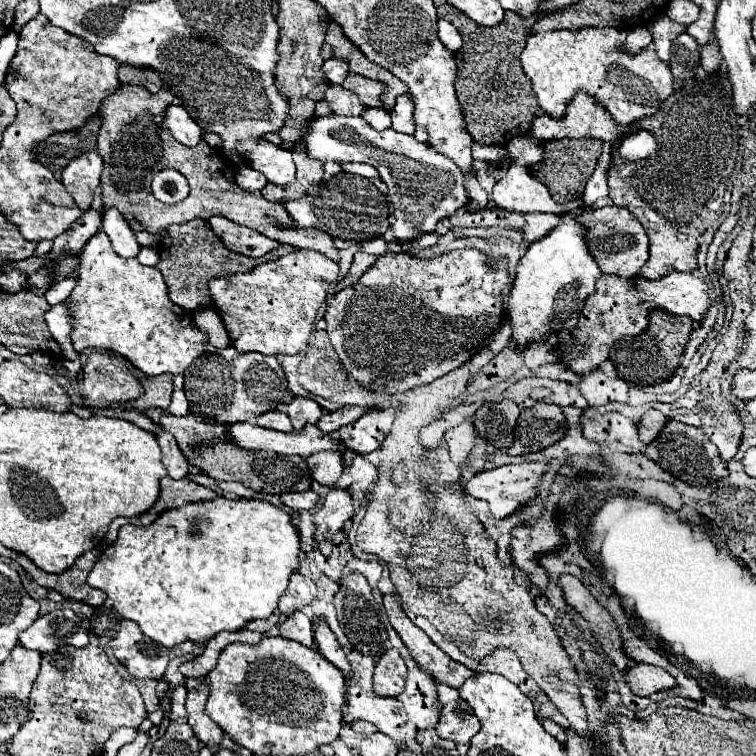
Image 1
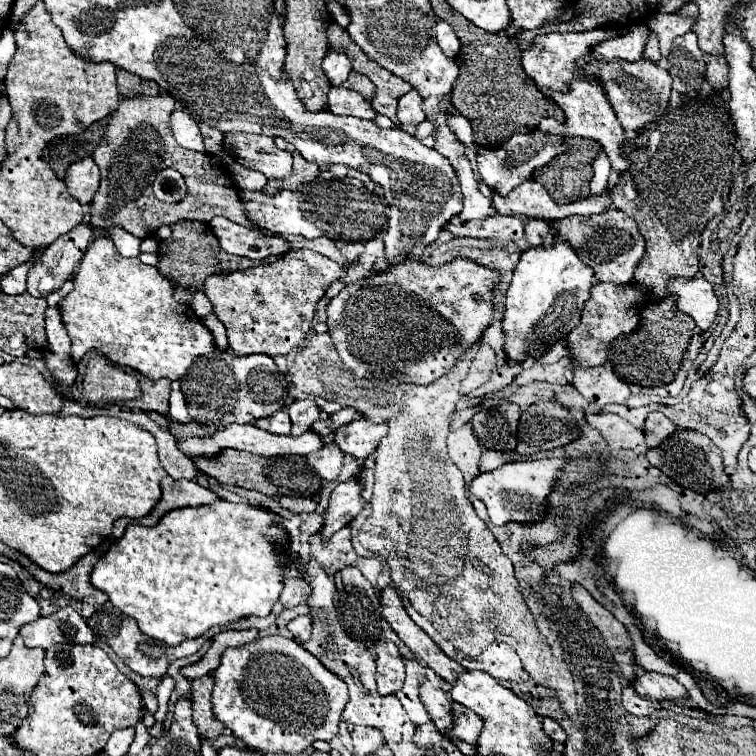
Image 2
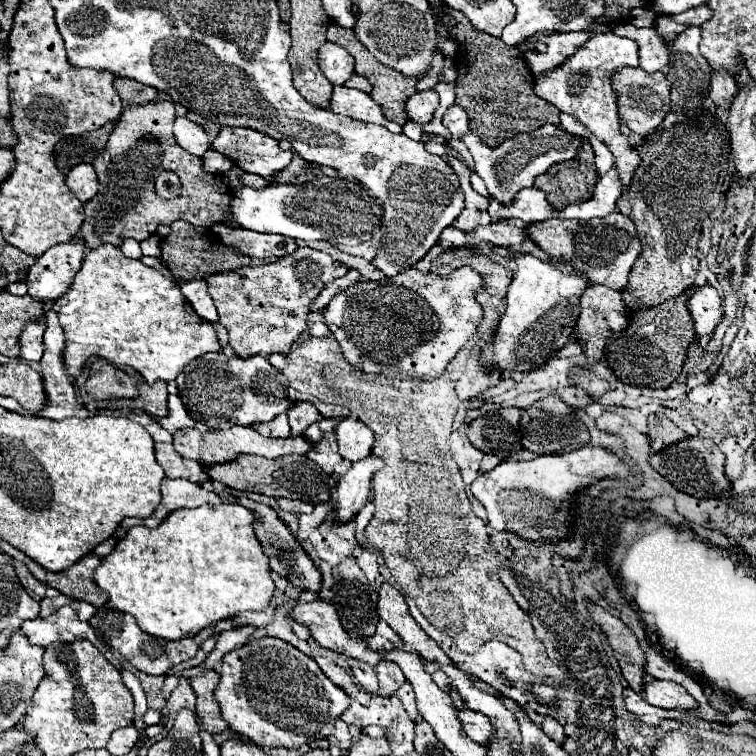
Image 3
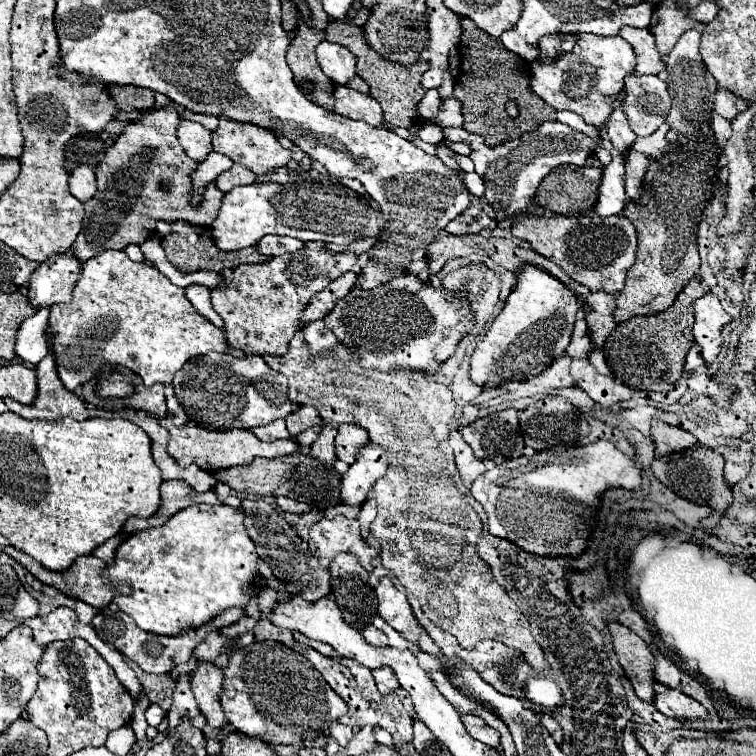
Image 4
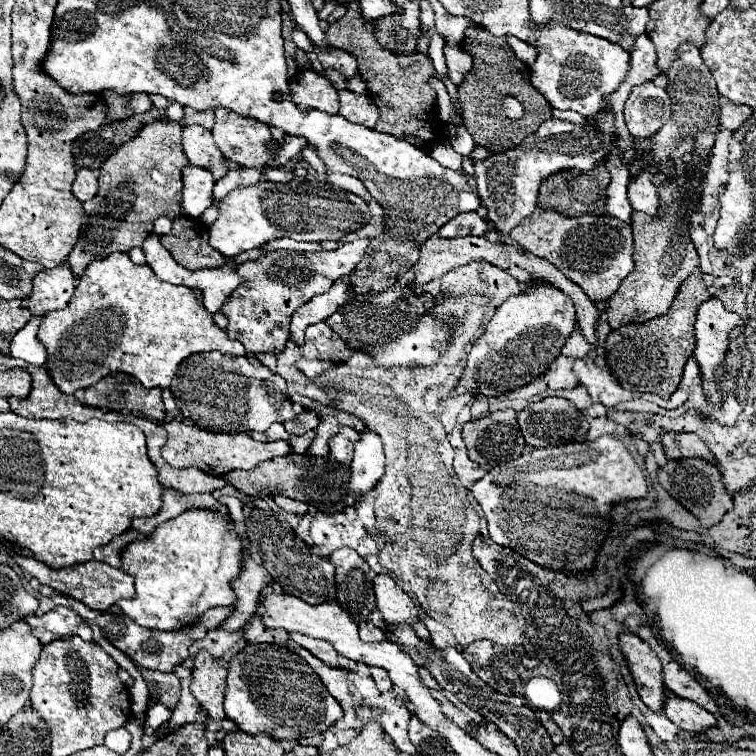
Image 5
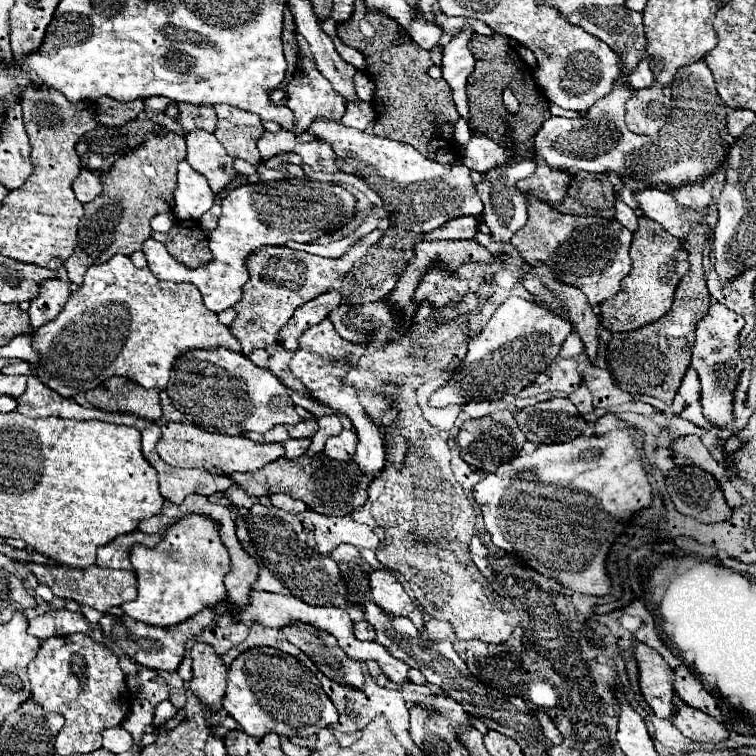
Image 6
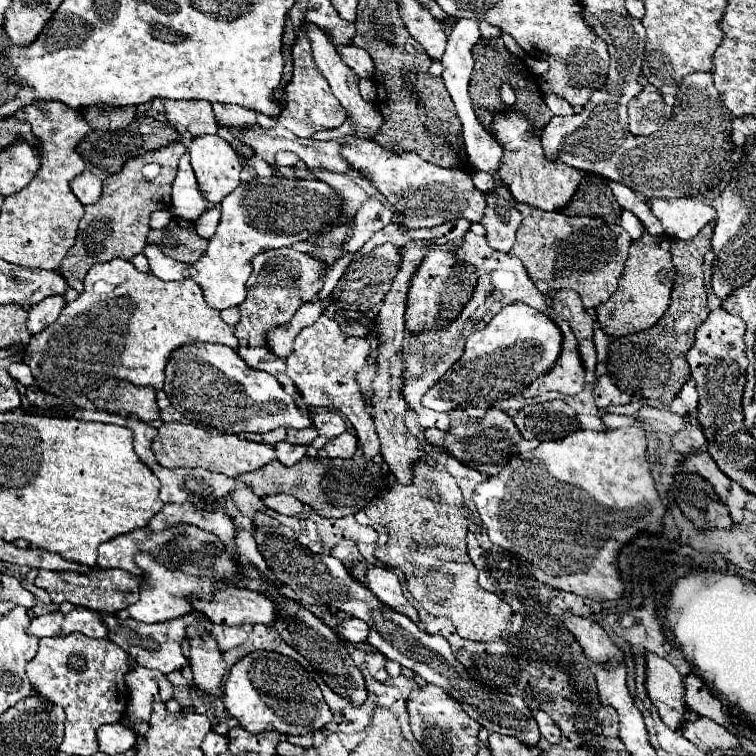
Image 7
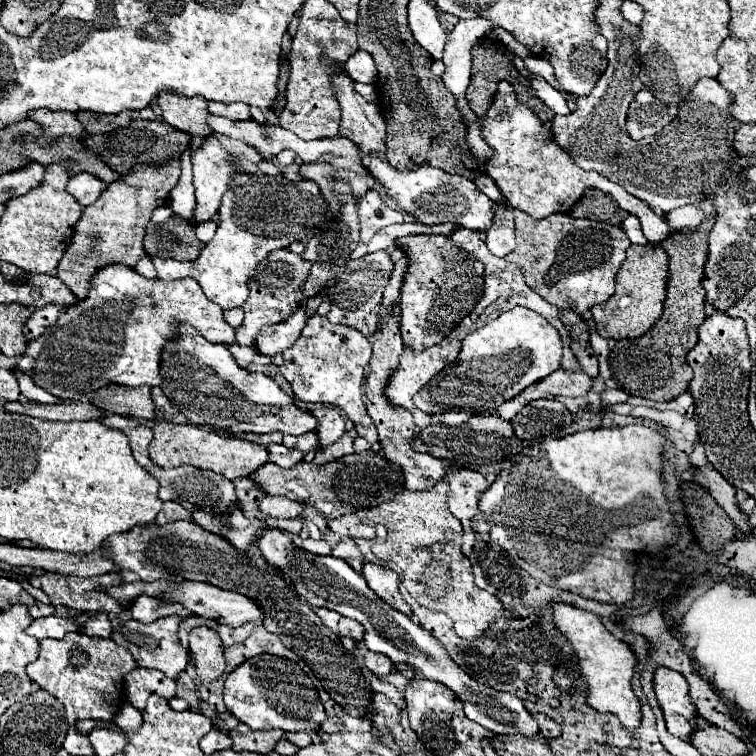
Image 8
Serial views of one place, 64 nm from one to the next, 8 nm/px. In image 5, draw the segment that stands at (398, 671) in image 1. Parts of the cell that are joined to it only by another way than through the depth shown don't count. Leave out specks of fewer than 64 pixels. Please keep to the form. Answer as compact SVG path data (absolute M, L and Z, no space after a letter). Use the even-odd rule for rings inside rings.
M372 622L360 624L358 630L360 630L360 638L362 638L362 640L368 640L368 642L384 642L384 640L386 640L386 638L384 638L386 634L384 634L382 630L378 630ZM370 668L370 672L372 672L372 678L374 678L380 692L392 690L394 684L392 684L392 680L390 680L390 676L388 676L388 672L384 668Z

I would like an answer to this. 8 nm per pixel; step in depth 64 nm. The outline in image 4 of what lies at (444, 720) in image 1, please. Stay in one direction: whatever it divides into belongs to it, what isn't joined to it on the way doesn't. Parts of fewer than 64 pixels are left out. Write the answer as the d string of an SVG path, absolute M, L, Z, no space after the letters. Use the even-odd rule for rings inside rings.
M464 714L462 722L466 726L466 732L472 738L476 738L476 740L484 742L486 746L492 746L492 748L500 746L500 734L498 734L498 730L494 730L492 726L488 726L480 716L476 716L476 714Z

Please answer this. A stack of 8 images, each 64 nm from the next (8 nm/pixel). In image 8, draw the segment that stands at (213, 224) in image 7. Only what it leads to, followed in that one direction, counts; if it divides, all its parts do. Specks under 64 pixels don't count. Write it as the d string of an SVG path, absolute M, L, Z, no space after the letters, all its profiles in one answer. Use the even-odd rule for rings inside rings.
M218 215L213 216L210 220L196 226L196 236L204 244L209 243L215 235L217 223L215 223Z

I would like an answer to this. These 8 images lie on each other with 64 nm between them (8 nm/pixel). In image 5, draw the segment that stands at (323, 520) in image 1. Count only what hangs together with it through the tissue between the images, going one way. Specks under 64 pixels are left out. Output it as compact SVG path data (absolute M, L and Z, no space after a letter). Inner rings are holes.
M368 428L362 430L362 440L354 448L354 460L350 464L348 490L354 494L366 494L384 476L386 456L382 440L374 436Z

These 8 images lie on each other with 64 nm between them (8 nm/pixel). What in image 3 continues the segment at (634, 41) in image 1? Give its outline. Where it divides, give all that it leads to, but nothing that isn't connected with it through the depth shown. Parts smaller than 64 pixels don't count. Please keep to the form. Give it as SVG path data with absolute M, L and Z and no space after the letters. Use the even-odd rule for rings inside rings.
M606 32L606 38L602 34L596 34L592 36L592 40L584 44L584 48L580 48L574 54L574 58L568 60L568 64L564 64L564 68L558 68L556 72L552 72L552 76L538 76L534 84L534 92L540 98L550 100L560 112L574 116L600 142L604 142L614 156L614 166L618 170L620 182L628 186L632 172L640 164L640 156L628 144L628 138L620 132L616 96L610 86L612 74L616 72L616 68L622 66L638 66L638 44L630 38L616 36L614 32Z

